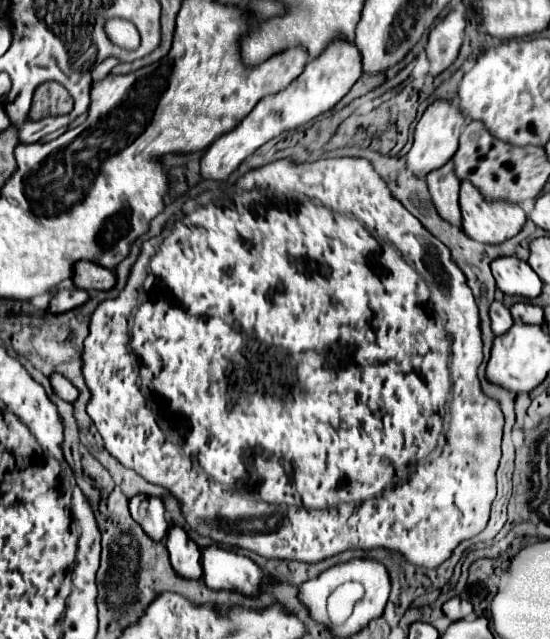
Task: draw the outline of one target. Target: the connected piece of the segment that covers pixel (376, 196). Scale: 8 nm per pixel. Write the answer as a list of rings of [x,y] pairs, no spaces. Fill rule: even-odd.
[[[342,157],[294,165],[290,159],[282,159],[246,175],[248,181],[244,177],[238,179],[238,187],[234,185],[228,189],[232,195],[228,195],[222,205],[220,201],[202,205],[176,221],[174,231],[162,241],[162,247],[159,247],[161,237],[145,241],[120,297],[98,305],[90,321],[90,335],[84,341],[82,355],[84,379],[92,391],[86,411],[110,455],[124,467],[134,469],[148,483],[168,489],[182,503],[190,527],[218,543],[238,545],[256,551],[262,557],[304,563],[318,563],[348,549],[382,547],[400,551],[410,563],[418,563],[420,567],[438,567],[438,563],[444,563],[452,555],[460,541],[478,535],[486,527],[490,505],[496,497],[496,467],[502,453],[500,441],[504,415],[498,403],[482,393],[476,375],[482,363],[482,339],[474,295],[470,287],[466,287],[462,271],[452,263],[448,249],[438,239],[430,237],[418,219],[390,195],[386,183],[382,183],[370,161]],[[284,195],[298,195],[298,199],[304,201],[286,201]],[[364,263],[374,277],[364,277]],[[132,317],[134,325],[130,329],[128,323]],[[446,403],[452,431],[446,431],[442,453],[430,461],[426,457],[434,451],[436,439],[442,433],[442,413]]]

